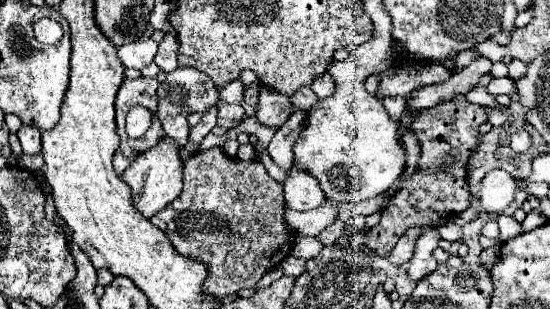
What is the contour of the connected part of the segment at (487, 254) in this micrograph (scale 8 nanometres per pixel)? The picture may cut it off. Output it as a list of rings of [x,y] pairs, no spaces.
[[[498,243],[498,245],[490,247],[490,249],[484,249],[484,251],[480,253],[482,265],[484,265],[488,271],[492,271],[492,267],[500,261],[500,251],[502,251],[502,243]]]

